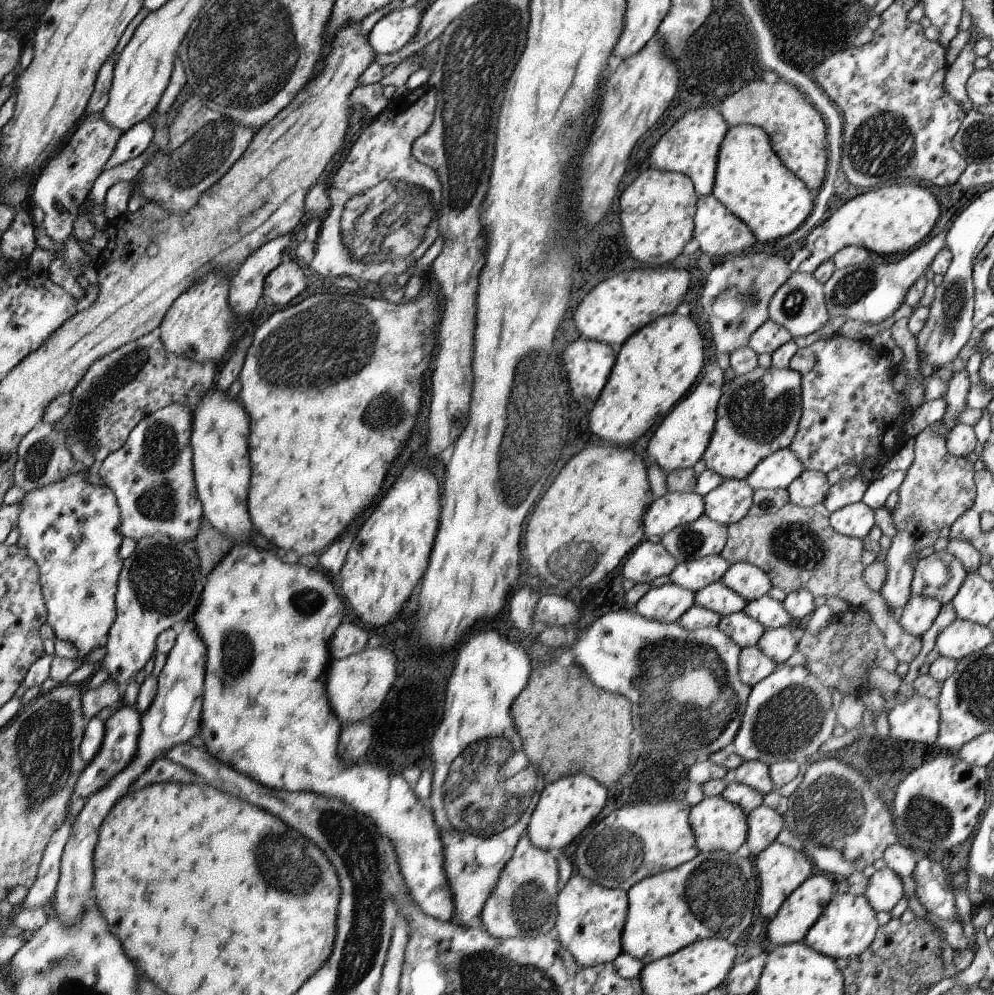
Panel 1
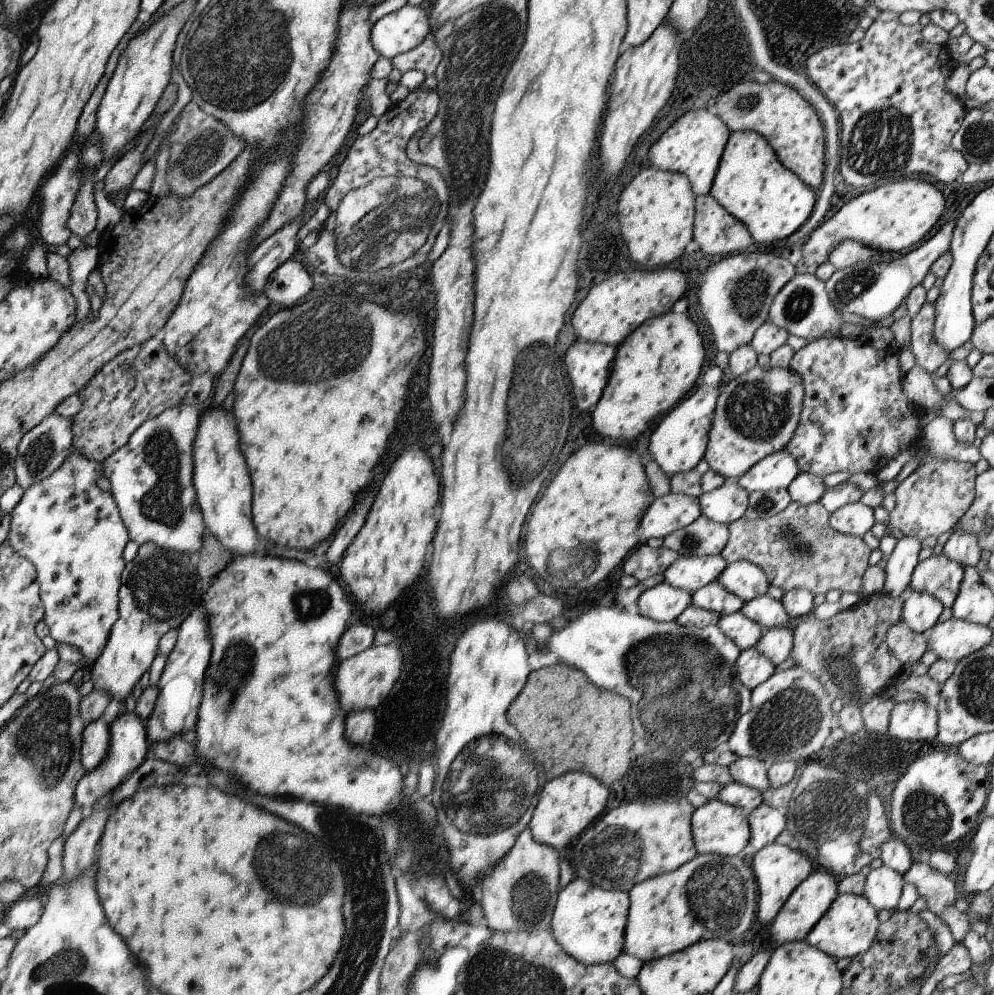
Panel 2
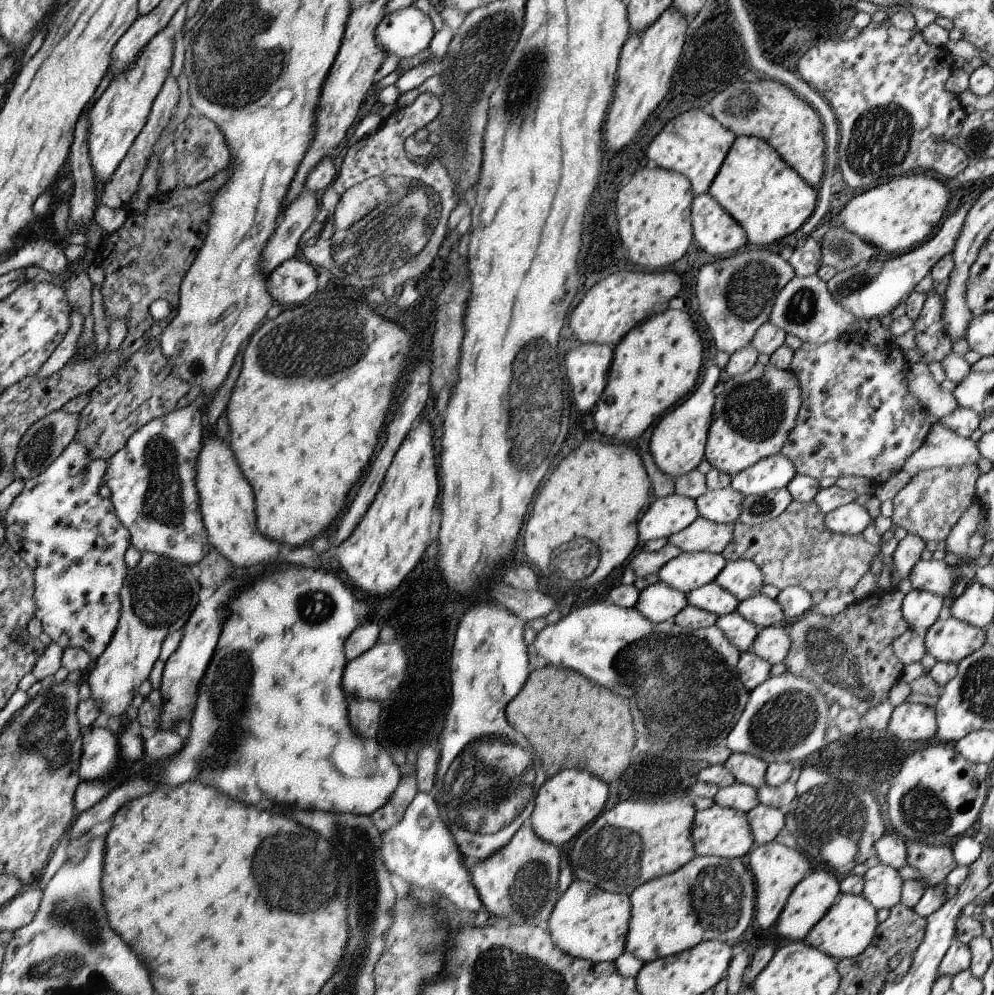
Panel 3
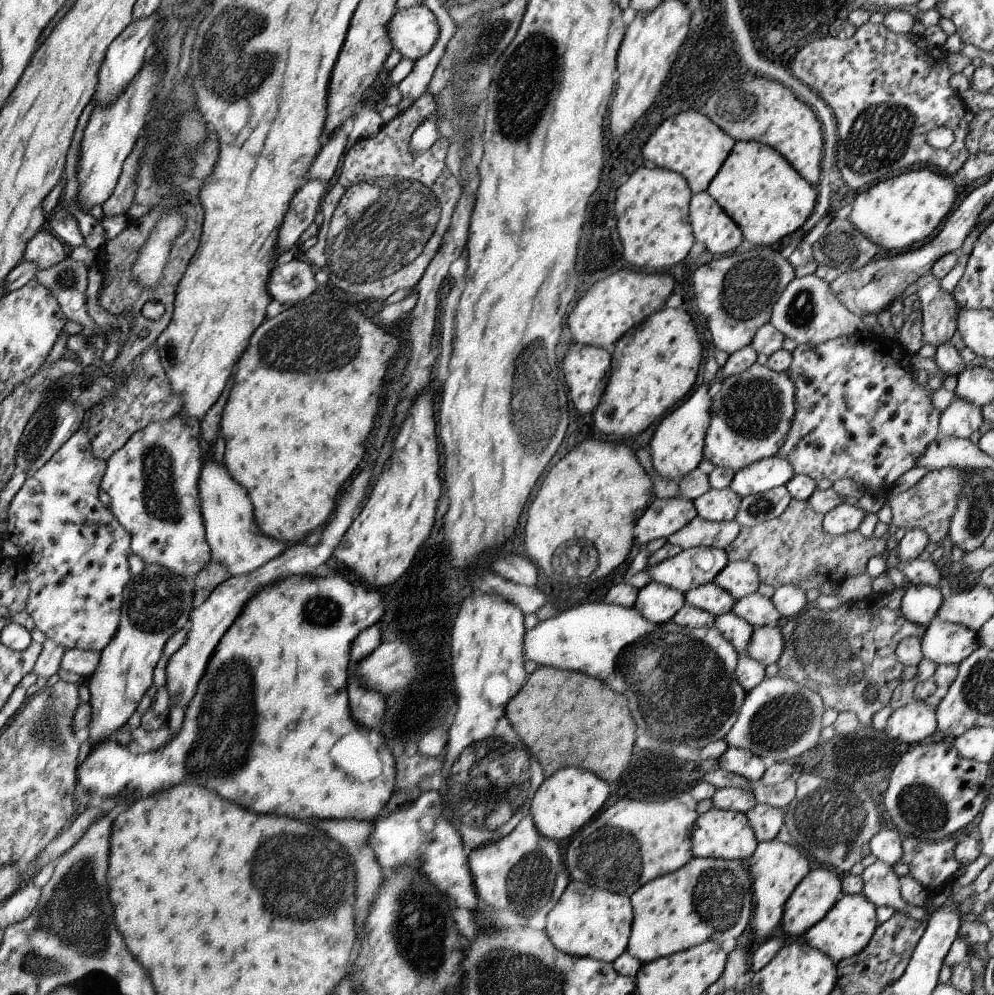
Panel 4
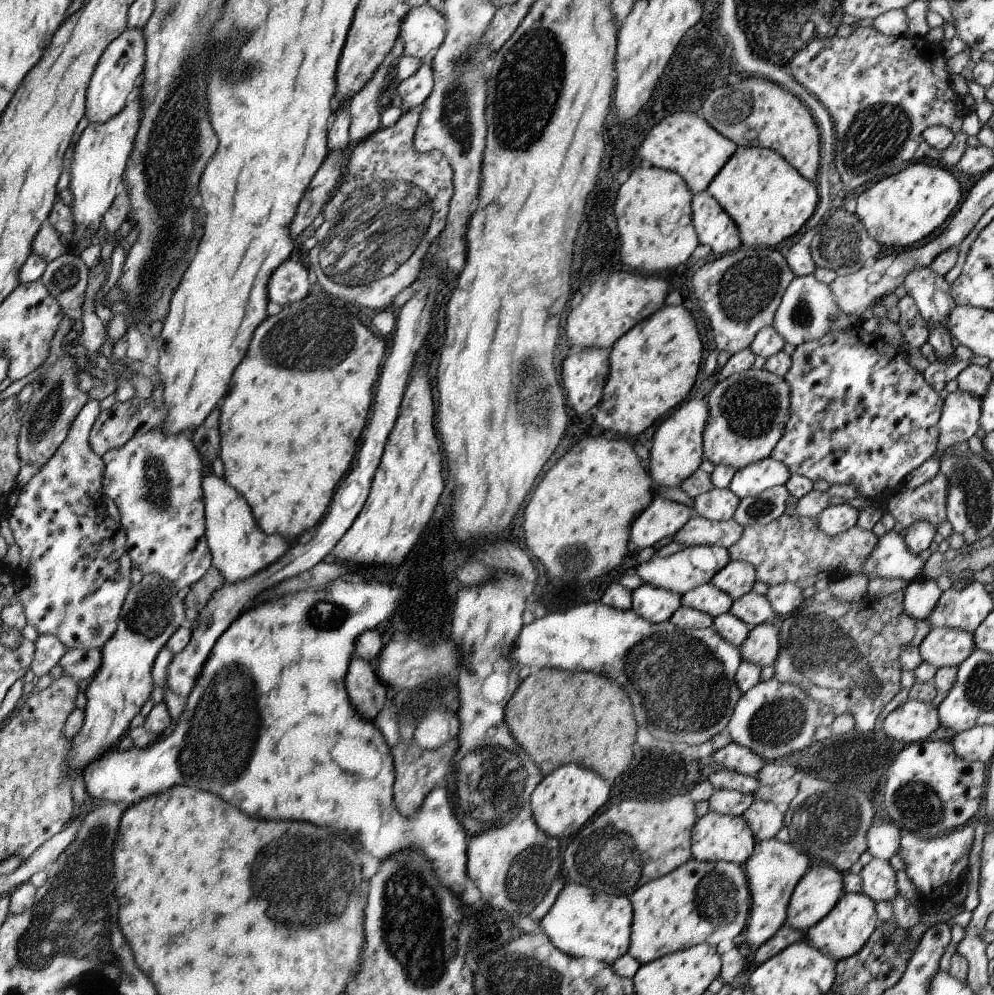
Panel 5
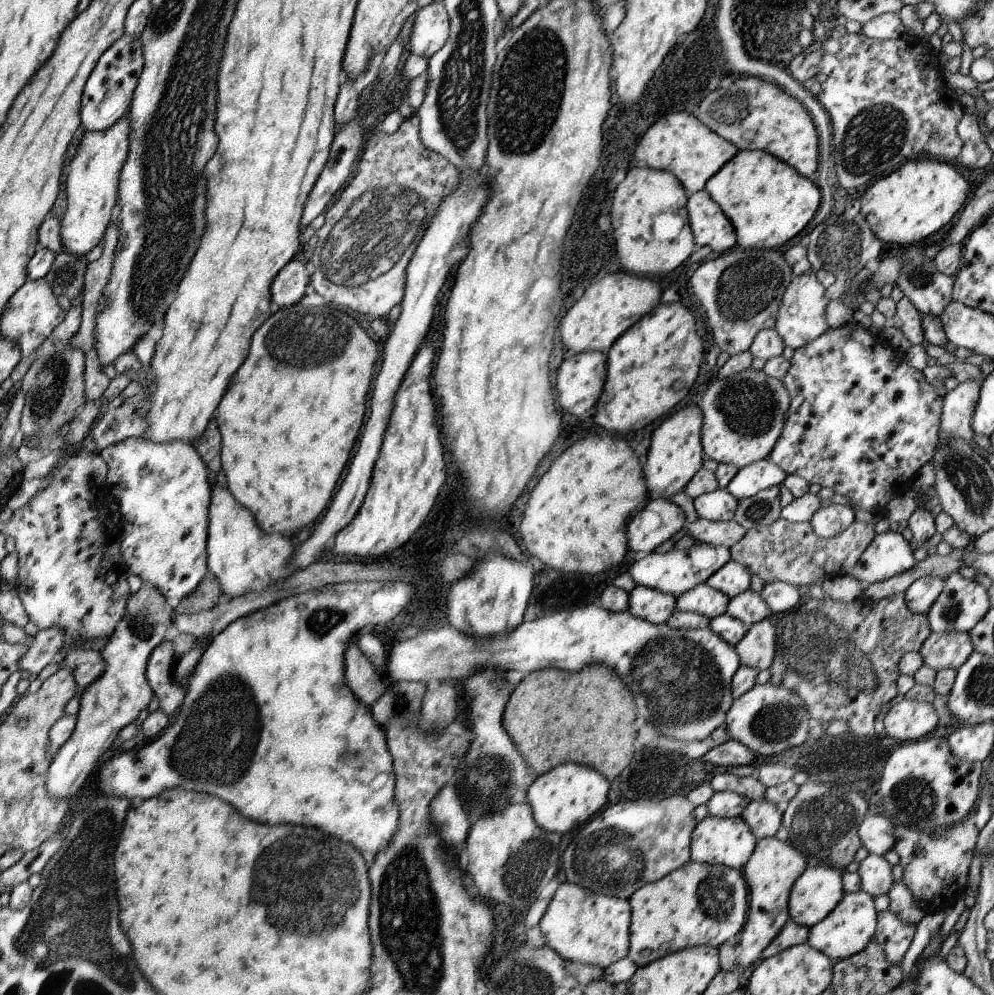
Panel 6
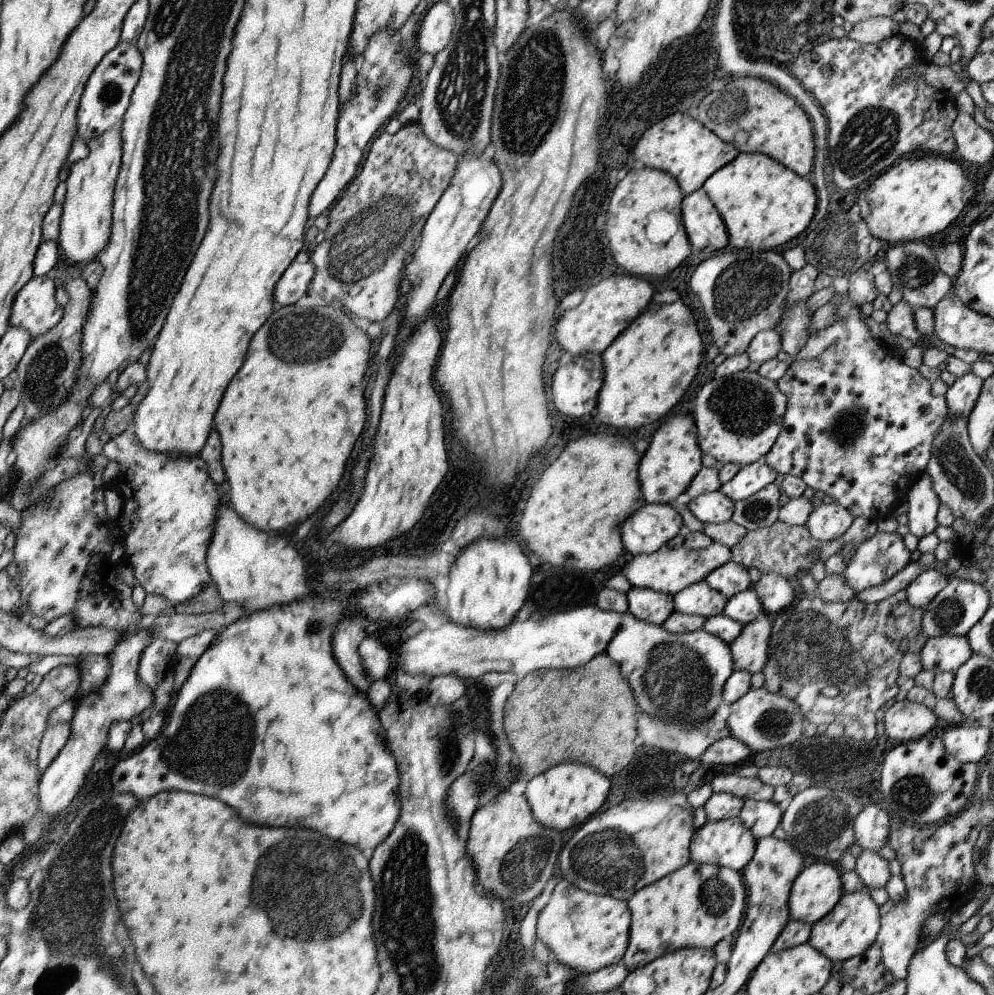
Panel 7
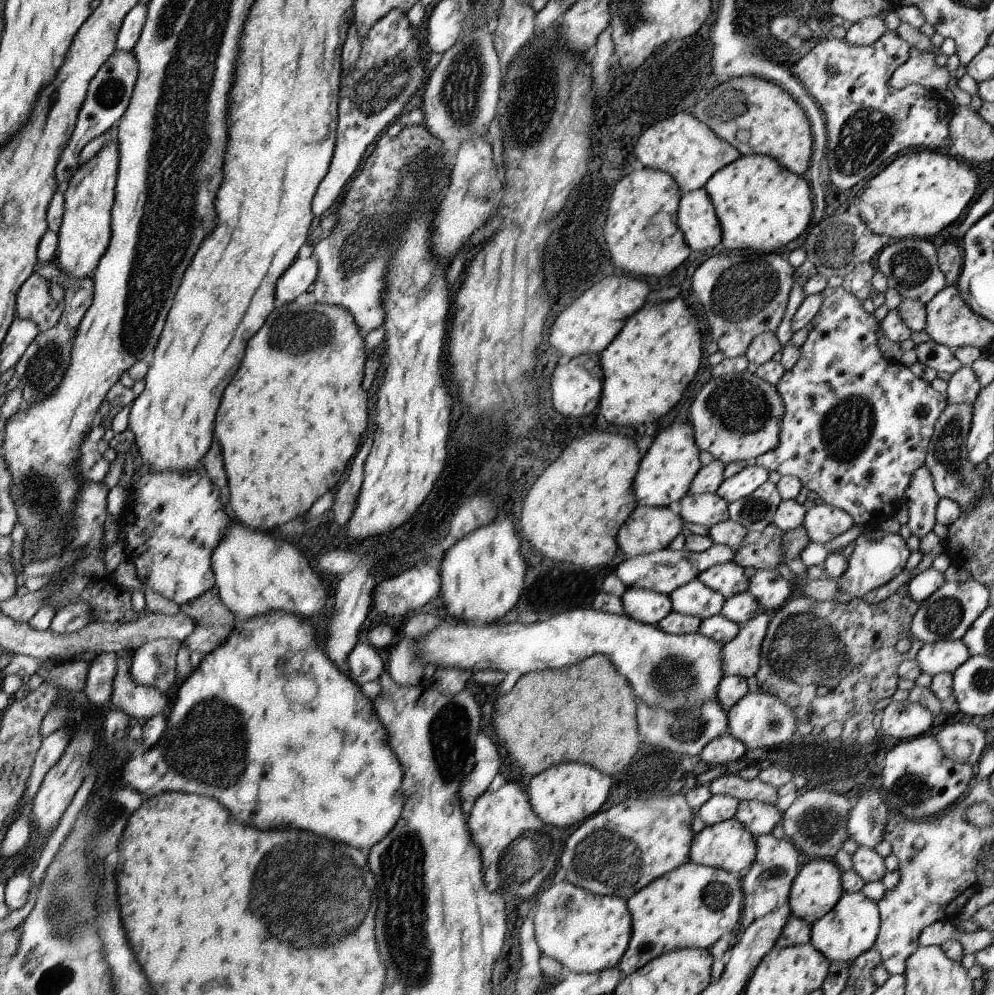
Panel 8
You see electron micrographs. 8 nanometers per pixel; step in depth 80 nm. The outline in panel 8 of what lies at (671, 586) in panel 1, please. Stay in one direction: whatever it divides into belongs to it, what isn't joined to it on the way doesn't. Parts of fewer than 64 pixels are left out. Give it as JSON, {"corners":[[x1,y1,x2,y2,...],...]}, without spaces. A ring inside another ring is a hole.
{"corners":[[627,588,621,601,624,613,649,625,657,625,673,611,670,595,648,589]]}

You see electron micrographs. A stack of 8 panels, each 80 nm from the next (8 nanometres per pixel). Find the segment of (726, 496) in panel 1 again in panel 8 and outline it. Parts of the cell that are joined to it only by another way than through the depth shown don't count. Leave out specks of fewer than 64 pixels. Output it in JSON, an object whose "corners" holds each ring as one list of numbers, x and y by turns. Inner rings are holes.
{"corners":[[718,493,686,495,681,500,680,516,686,523,710,528,729,519,728,505]]}

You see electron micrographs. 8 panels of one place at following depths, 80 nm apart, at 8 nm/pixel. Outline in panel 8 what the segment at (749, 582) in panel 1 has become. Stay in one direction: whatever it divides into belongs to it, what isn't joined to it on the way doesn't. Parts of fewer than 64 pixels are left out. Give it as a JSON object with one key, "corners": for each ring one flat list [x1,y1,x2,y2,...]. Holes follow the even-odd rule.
{"corners":[[733,560,710,567,701,572,697,579,713,591,723,594,725,599,747,591,749,580,744,568]]}

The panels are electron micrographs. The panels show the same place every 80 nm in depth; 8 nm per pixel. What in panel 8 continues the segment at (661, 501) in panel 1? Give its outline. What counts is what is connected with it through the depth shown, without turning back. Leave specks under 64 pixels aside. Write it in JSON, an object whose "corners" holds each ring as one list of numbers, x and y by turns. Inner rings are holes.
{"corners":[[638,507,620,526,616,542,619,550,628,556,653,553,668,547,682,532,683,524,680,514,669,508]]}

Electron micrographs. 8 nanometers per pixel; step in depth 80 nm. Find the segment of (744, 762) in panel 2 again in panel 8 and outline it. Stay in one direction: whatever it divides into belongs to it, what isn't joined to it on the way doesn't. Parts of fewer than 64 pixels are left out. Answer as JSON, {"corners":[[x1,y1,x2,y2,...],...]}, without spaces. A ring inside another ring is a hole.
{"corners":[[727,732,710,741,700,752,698,758,716,766,716,764,727,764,740,760,747,750,747,747,740,740]]}

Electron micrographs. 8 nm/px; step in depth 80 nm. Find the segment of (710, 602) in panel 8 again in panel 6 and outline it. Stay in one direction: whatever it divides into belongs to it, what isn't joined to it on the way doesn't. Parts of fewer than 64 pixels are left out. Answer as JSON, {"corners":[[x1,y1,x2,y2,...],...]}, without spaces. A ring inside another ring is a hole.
{"corners":[[704,582,676,596,676,609,682,612,702,614,712,619,726,613,728,602,730,599,726,594]]}

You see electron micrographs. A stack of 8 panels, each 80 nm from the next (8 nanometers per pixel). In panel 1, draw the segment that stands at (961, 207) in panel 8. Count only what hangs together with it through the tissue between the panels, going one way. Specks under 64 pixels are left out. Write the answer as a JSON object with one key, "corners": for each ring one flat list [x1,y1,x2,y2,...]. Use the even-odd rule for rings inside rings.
{"corners":[[916,184,885,185,860,194,843,204,826,220,814,227,806,240,810,256,800,264,799,271,813,273,824,261,848,247,862,247,882,257,906,254,926,239,938,220,938,200,925,187]]}

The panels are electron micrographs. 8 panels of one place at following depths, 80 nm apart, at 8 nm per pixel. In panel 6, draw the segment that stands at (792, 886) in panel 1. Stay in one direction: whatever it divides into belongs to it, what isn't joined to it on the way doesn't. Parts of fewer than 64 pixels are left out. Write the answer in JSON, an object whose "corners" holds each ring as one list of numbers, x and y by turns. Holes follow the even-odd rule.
{"corners":[[768,837,757,842,752,857,742,872,749,891,747,920,737,947,735,974,739,977,751,964,762,959,764,948,778,936,790,920,789,897,792,886,807,868,807,858,778,838]]}

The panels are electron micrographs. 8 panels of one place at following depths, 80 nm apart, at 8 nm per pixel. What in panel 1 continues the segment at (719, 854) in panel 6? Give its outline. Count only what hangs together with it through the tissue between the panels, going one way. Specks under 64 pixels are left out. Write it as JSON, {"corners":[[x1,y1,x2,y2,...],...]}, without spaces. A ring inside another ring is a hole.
{"corners":[[722,795,705,796,698,804,691,806,689,821,700,853,724,851,735,854,738,848,746,842,748,832,747,815,740,806,732,804]]}

